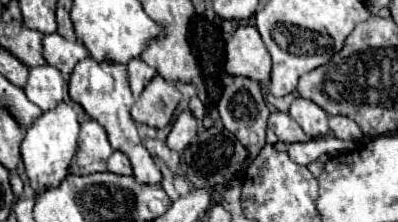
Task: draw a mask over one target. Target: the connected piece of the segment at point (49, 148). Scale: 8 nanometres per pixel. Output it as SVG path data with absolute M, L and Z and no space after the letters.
M59 102L53 110L47 110L33 120L21 142L21 156L31 188L35 192L43 192L47 188L59 186L61 180L69 174L71 158L77 152L77 136L79 136L77 114L67 102Z

